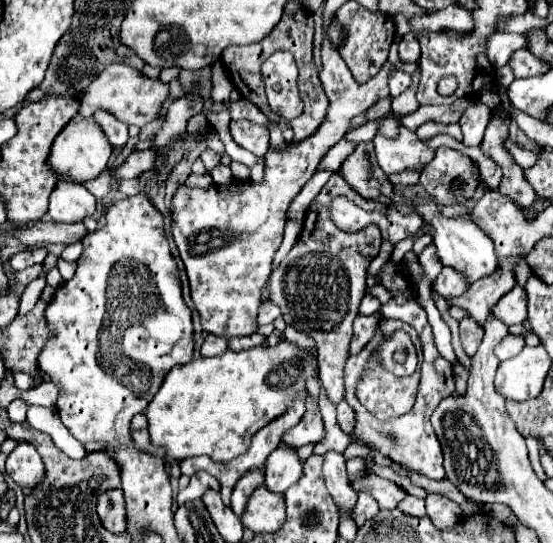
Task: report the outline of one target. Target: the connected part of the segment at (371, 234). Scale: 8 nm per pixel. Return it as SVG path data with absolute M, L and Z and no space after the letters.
M333 175L333 179L329 179L321 189L321 193L313 199L311 205L319 205L319 227L317 215L315 225L303 225L297 243L283 259L281 267L271 275L271 295L269 295L269 299L281 307L285 323L293 325L297 331L303 331L317 341L317 349L321 355L319 379L325 387L327 399L333 405L343 401L345 393L343 369L345 361L349 359L353 319L357 317L359 303L365 295L369 261L379 253L381 247L381 229L375 223L367 225L357 233L347 233L329 219L329 207L335 197L339 195L357 197L347 185L343 187L341 183L343 183L341 177Z

